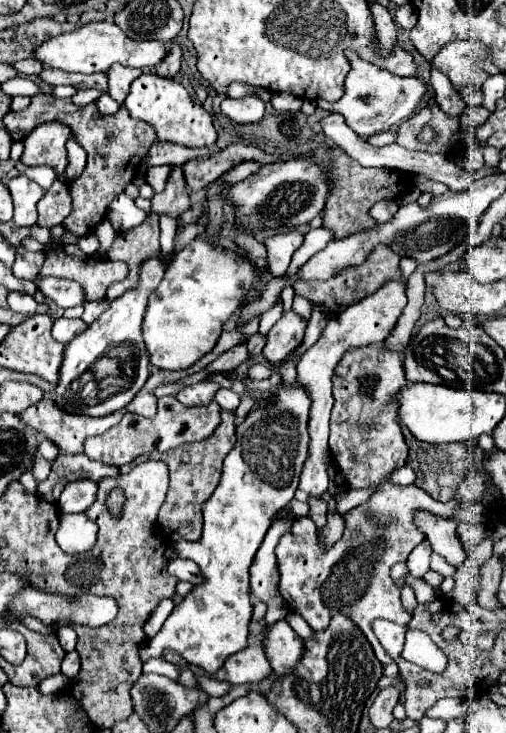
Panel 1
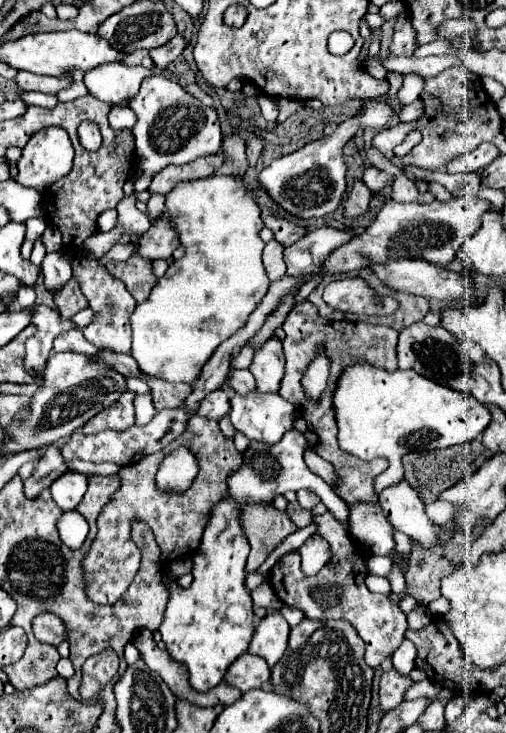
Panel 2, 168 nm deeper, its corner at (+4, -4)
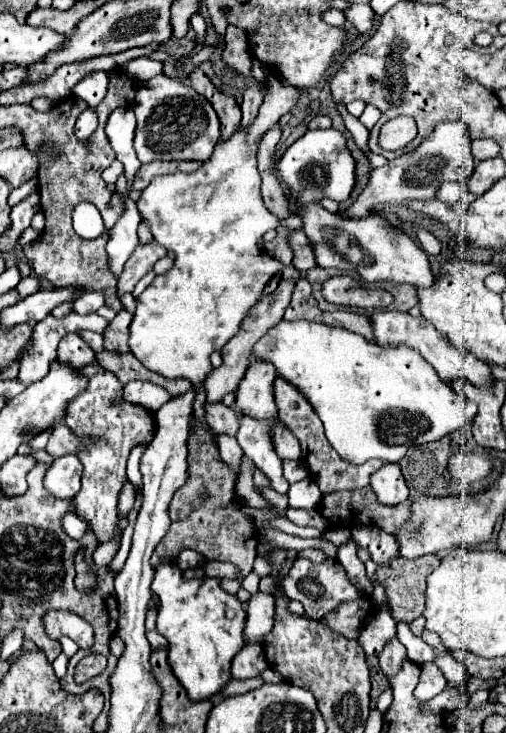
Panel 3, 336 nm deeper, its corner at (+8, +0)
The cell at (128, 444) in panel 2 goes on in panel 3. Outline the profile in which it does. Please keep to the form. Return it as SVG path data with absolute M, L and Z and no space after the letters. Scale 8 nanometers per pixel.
M56 421L50 441L44 449L48 455L52 455L56 459L56 457L62 457L68 453L78 453L84 445L88 445L88 441L80 441L62 421Z

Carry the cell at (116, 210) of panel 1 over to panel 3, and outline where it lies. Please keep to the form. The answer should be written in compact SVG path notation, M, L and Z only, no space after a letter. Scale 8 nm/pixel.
M158 75L140 85L134 101L138 119L134 149L142 163L150 161L208 161L214 145L220 141L220 121L206 97L196 93L192 85L178 83L166 75Z

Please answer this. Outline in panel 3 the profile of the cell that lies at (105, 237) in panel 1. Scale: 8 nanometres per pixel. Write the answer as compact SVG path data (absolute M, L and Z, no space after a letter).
M118 107L108 119L106 135L110 139L114 153L116 153L116 159L124 165L124 171L128 177L128 191L132 189L132 181L134 181L138 167L142 165L134 153L134 147L132 147L134 131L136 131L134 111L130 107Z

